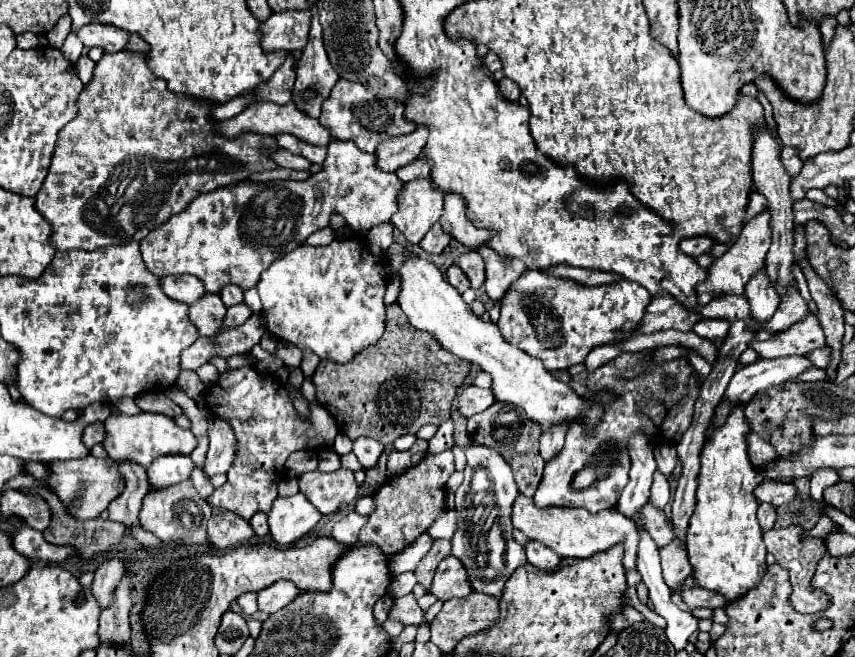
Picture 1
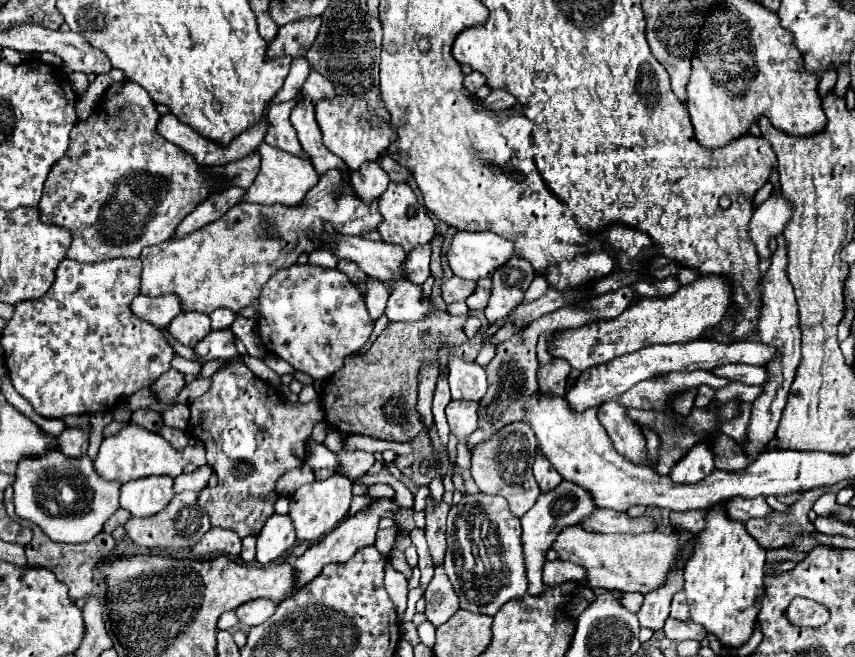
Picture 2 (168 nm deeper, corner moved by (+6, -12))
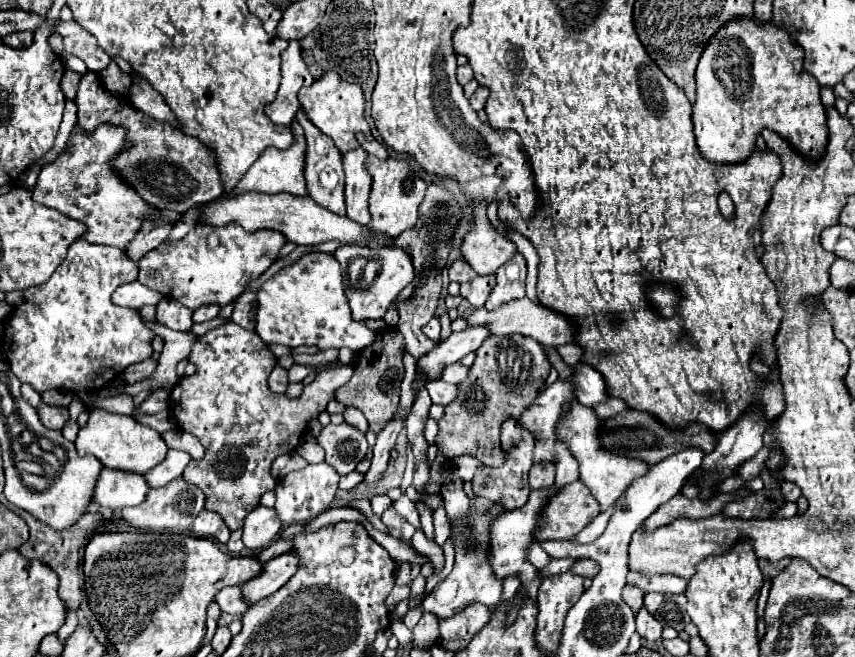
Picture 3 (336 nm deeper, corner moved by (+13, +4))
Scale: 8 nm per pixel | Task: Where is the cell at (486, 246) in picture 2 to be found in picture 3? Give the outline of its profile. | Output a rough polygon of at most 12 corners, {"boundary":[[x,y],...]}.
{"boundary":[[476,204],[476,226],[462,242],[476,274],[496,274],[518,250]]}

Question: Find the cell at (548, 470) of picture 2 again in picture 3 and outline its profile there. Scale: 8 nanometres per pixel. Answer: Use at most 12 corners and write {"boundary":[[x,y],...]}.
{"boundary":[[552,464],[532,466],[530,490],[544,490],[554,484]]}

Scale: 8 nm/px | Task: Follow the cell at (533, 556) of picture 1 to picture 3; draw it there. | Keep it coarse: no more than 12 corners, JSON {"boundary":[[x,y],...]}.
{"boundary":[[584,558],[574,564],[572,572],[592,580],[600,572],[594,560]]}

